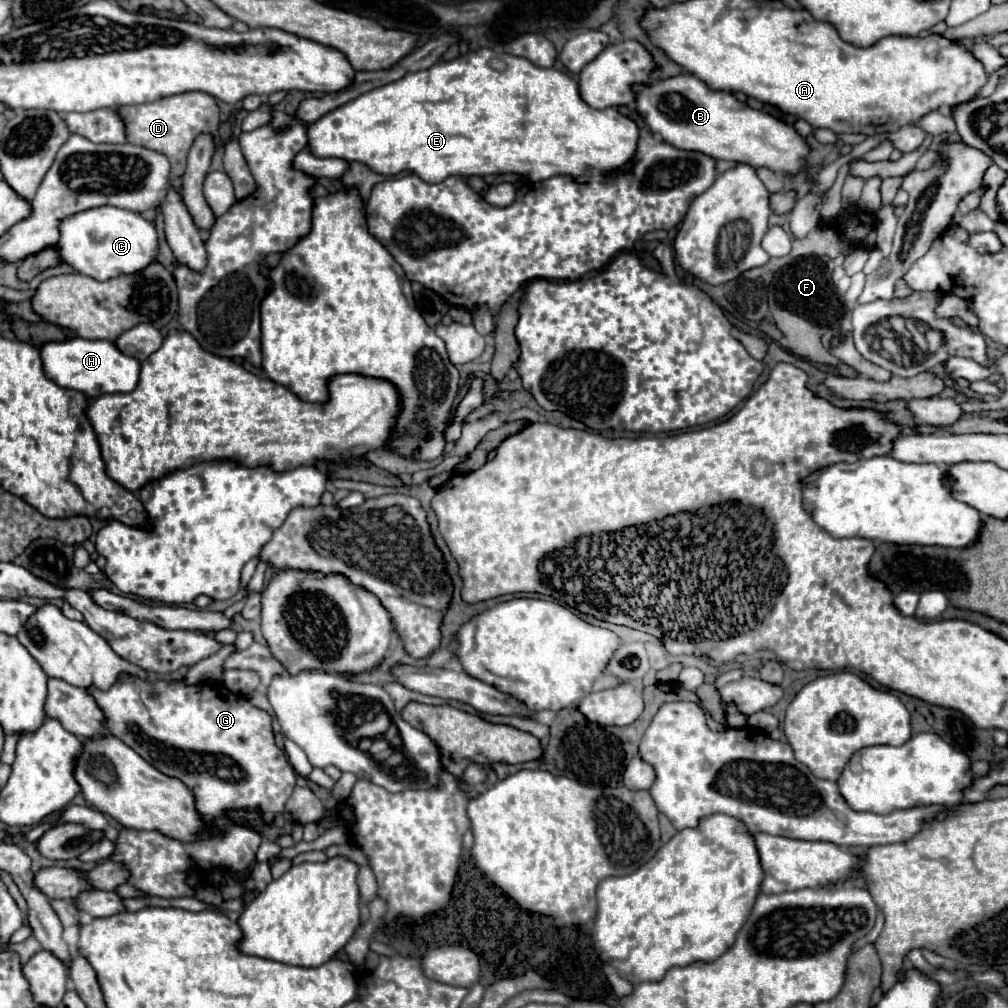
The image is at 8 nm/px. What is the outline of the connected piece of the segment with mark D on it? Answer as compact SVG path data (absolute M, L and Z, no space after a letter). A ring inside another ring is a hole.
M191 91L181 95L169 95L143 105L119 107L117 115L125 123L125 137L131 145L141 145L151 151L163 153L171 163L171 179L177 179L185 171L185 157L193 145L197 133L213 133L219 143L219 107L217 99L203 91Z

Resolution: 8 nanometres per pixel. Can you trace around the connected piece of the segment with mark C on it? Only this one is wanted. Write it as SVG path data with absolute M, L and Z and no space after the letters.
M111 205L79 211L75 215L61 219L59 241L55 245L63 263L71 265L75 271L89 275L97 281L107 281L117 275L145 269L149 261L155 261L157 247L159 239L151 221L145 221L133 211Z

